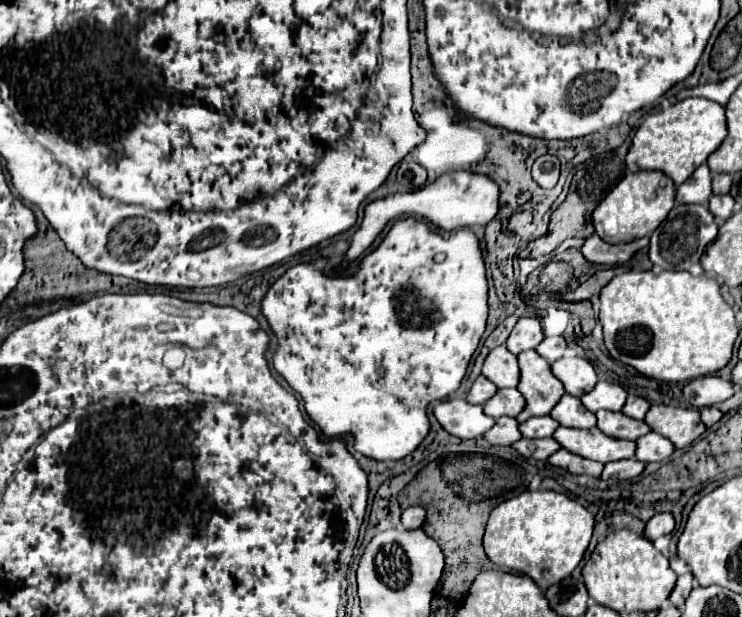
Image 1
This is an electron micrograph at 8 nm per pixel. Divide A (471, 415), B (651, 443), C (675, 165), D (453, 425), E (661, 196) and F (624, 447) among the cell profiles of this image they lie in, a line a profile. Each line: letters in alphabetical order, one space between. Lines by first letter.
A D
B
C
E
F

